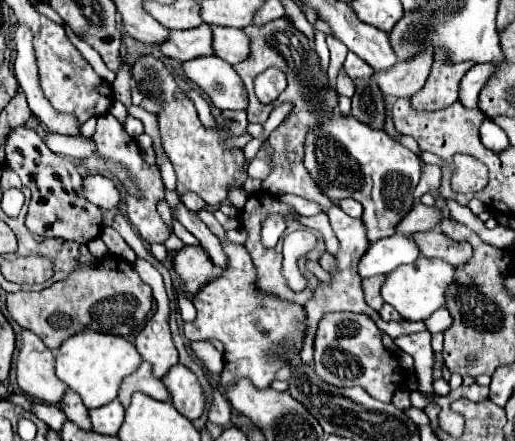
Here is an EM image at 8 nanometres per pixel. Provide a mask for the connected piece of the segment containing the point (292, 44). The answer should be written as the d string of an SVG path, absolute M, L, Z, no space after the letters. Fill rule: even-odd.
M285 17L275 19L263 27L245 27L243 29L245 35L249 37L249 57L237 65L233 65L233 69L237 71L237 75L241 77L247 93L249 93L249 105L247 105L247 119L249 123L263 123L269 117L269 111L277 105L281 105L283 101L293 101L293 111L289 115L289 119L285 123L281 123L279 129L273 131L271 137L267 137L265 145L271 145L271 173L263 179L263 191L267 193L293 193L311 201L317 201L323 211L327 211L333 203L329 197L325 197L319 187L315 185L315 181L309 177L309 173L303 167L303 141L307 135L307 129L319 125L319 121L327 119L331 115L331 111L337 105L337 97L331 93L331 85L327 83L327 75L319 69L319 57L317 53L311 49L307 37L303 37L303 33L299 33L291 21L287 21ZM267 67L279 67L283 69L283 73L287 75L287 89L269 105L261 105L253 93L253 79L265 71Z

